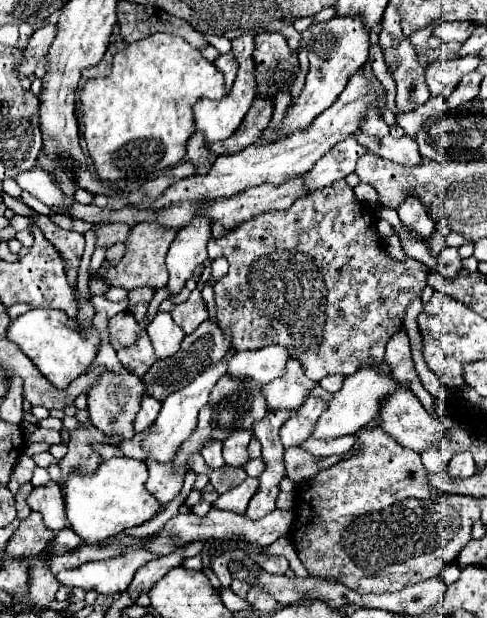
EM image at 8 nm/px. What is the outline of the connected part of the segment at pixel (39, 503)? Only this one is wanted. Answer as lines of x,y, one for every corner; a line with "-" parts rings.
49,482
45,486
33,488
33,492
27,496
27,504
31,510
39,510
43,514
43,522
47,528
63,530
69,526
65,516
65,506
61,498
61,490
57,482

